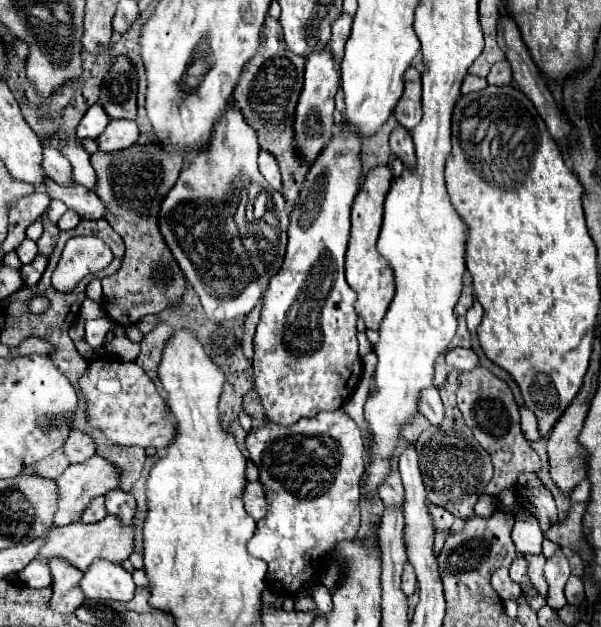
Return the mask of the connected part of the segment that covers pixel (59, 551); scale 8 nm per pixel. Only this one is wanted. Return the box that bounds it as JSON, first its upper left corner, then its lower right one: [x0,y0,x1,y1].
[39,515,135,571]

